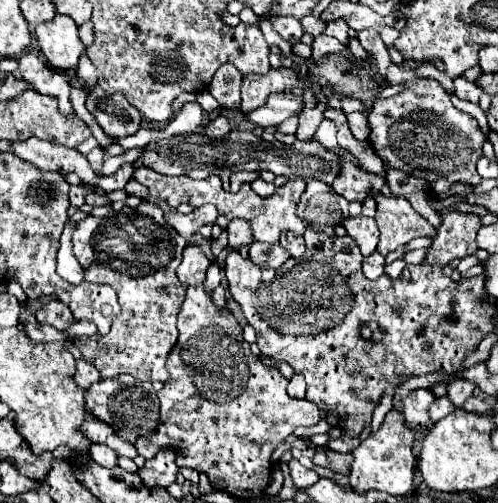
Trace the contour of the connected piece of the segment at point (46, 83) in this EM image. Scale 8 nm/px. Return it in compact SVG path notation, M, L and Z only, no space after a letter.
M25 53L19 59L17 71L21 73L23 81L35 87L35 91L39 91L41 95L55 97L59 103L59 111L63 115L75 115L75 109L69 99L69 93L71 93L69 79L63 73L51 69L37 53Z

